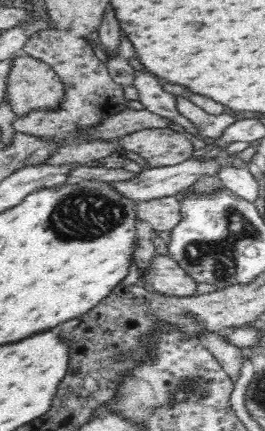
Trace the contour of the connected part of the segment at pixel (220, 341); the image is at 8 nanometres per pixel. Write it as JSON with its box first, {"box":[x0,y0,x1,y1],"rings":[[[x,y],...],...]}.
{"box":[199,332,244,382],"rings":[[[206,332],[204,336],[200,336],[199,340],[215,356],[224,371],[230,375],[232,382],[235,382],[240,376],[244,363],[240,349],[228,343],[227,338],[216,332]]]}

